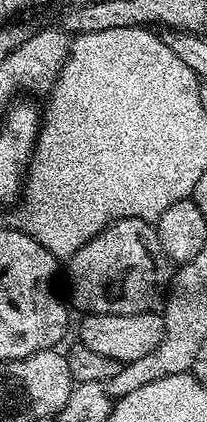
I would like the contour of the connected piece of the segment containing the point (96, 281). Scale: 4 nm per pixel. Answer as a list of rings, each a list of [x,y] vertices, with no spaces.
[[[122,218],[101,230],[69,259],[68,266],[70,294],[75,304],[86,314],[137,314],[145,311],[154,293],[172,278],[172,263],[160,248],[157,229],[139,218]]]

